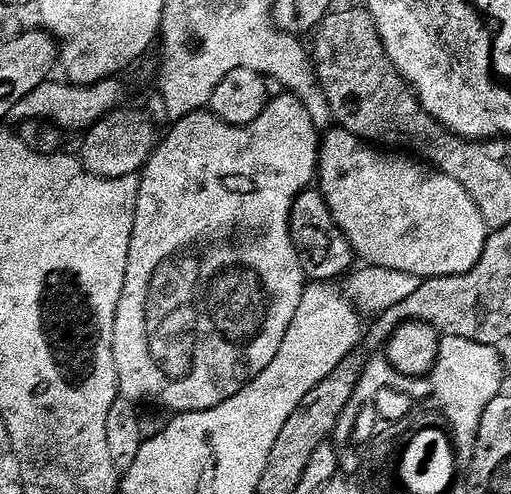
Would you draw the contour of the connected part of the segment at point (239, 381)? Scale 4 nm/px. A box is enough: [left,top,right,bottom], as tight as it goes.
[115,93,319,414]

